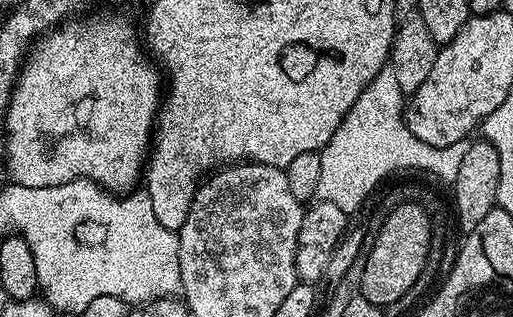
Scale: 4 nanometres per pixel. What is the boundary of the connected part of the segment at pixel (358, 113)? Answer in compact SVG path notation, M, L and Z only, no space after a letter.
M384 69L373 77L373 81L357 97L353 109L341 121L337 133L323 146L319 159L319 187L323 190L324 200L337 203L342 211L354 212L355 203L363 203L371 195L371 190L382 181L386 175L391 175L395 170L407 171L412 167L415 171L428 171L436 175L441 182L447 185L454 184L457 169L461 169L461 161L465 161L467 143L454 143L448 147L434 147L425 145L425 141L417 138L407 127L405 118L405 92L397 85L397 77L389 69Z

